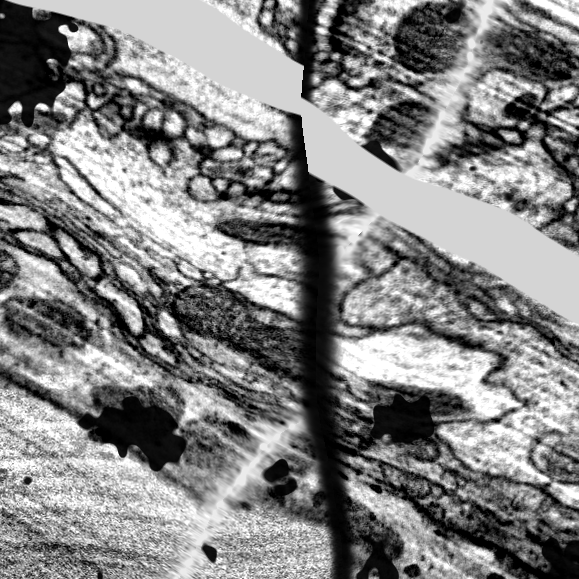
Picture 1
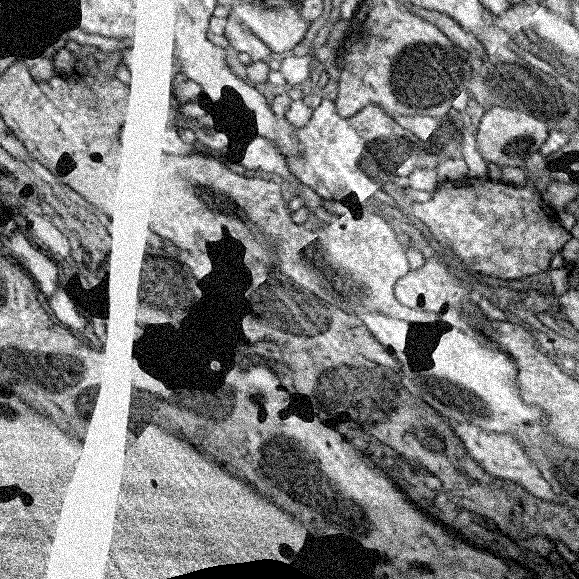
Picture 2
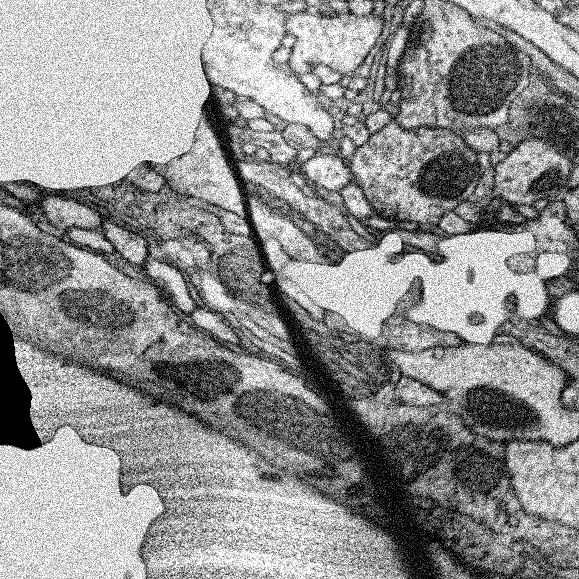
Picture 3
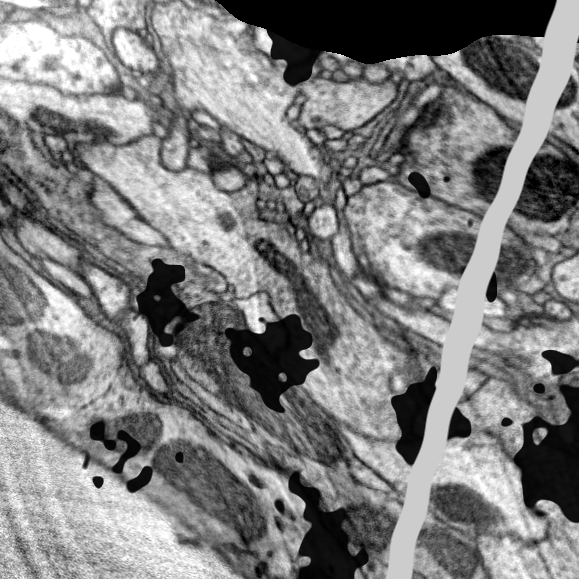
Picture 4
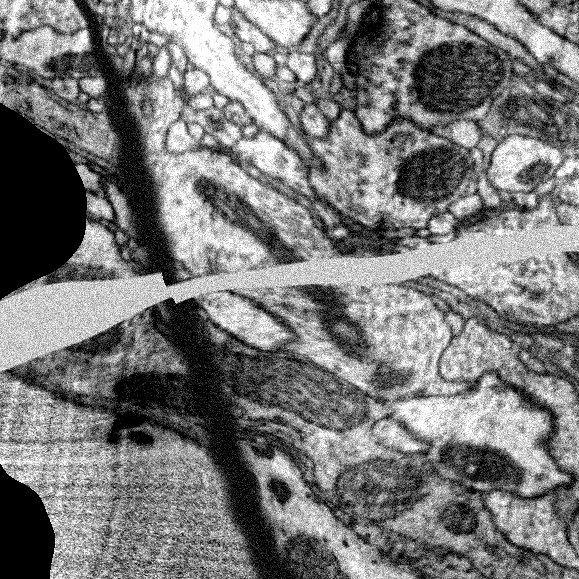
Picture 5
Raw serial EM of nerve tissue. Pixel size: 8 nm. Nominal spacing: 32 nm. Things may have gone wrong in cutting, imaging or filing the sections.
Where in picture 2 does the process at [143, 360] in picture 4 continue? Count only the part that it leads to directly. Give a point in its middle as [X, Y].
[46, 272]

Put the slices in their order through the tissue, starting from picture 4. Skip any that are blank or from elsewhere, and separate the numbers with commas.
4, 3, 1, 5, 2

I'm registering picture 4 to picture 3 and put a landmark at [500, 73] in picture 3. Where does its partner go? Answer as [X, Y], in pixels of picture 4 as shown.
[559, 188]

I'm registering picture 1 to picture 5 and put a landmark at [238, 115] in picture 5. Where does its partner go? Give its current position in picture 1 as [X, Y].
[270, 156]

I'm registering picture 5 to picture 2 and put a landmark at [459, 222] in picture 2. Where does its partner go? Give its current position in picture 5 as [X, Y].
[489, 277]

